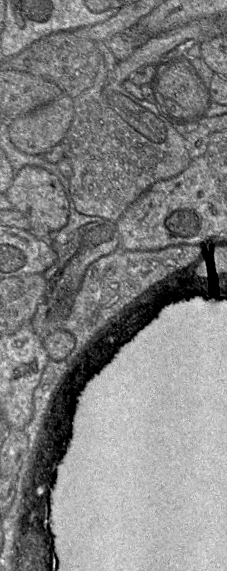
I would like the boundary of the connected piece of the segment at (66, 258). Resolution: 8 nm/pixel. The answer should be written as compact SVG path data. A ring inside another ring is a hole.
M103 218L81 226L64 245L50 243L58 256L58 271L48 281L47 293L31 319L34 332L42 339L60 329L60 323L69 314L85 272L90 264L120 247L116 222Z

